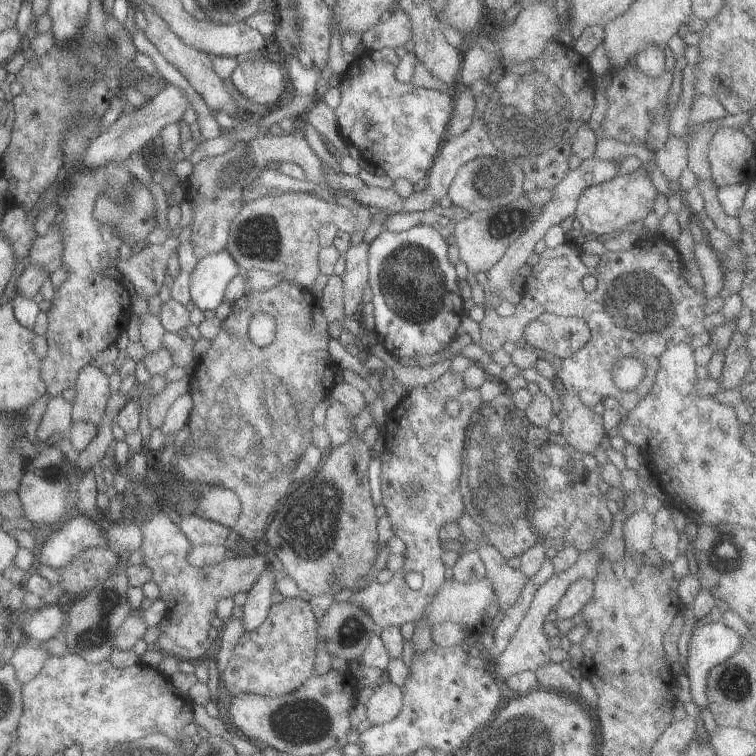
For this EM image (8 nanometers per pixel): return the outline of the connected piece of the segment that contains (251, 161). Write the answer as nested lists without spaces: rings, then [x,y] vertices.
[[[283,132],[280,135],[257,135],[248,142],[234,142],[229,150],[217,156],[202,158],[192,166],[191,174],[185,181],[185,197],[192,212],[187,228],[197,261],[226,248],[229,223],[242,205],[242,190],[257,178],[269,162],[297,164],[303,170],[307,181],[327,187],[322,182],[322,164],[301,134]]]

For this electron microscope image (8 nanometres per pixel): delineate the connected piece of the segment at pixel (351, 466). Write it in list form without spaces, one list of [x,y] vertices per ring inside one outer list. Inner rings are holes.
[[[352,429],[347,442],[325,452],[313,476],[297,486],[283,500],[283,504],[277,506],[277,512],[274,511],[271,515],[267,530],[264,530],[265,540],[271,550],[270,555],[281,561],[281,573],[293,580],[301,592],[311,596],[329,593],[334,595],[344,588],[351,588],[355,592],[368,584],[366,577],[373,568],[379,547],[376,535],[378,520],[367,484],[366,470],[370,459],[370,449]]]

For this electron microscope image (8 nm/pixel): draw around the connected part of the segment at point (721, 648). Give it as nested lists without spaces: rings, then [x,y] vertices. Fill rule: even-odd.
[[[721,620],[707,623],[696,621],[693,632],[687,643],[687,670],[684,672],[686,672],[686,677],[689,681],[690,701],[693,702],[699,710],[706,708],[708,703],[705,694],[706,672],[716,664],[727,660],[727,658],[739,648],[740,644],[741,641],[738,632],[723,625]]]

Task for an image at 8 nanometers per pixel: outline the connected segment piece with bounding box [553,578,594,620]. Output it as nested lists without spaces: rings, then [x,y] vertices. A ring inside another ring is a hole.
[[[580,578],[572,582],[553,608],[557,620],[569,618],[573,614],[579,613],[591,598],[593,589],[591,579]]]

